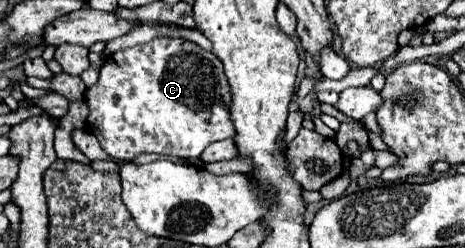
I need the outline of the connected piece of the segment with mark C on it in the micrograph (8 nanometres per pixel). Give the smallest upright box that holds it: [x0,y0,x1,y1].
[84,39,234,161]

